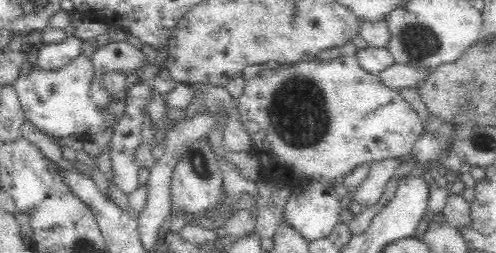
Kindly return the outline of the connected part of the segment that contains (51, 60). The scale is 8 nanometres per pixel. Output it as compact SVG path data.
M73 35L53 45L43 44L43 46L38 47L39 66L55 69L67 65L76 57L82 55L83 45L85 45L85 40Z

